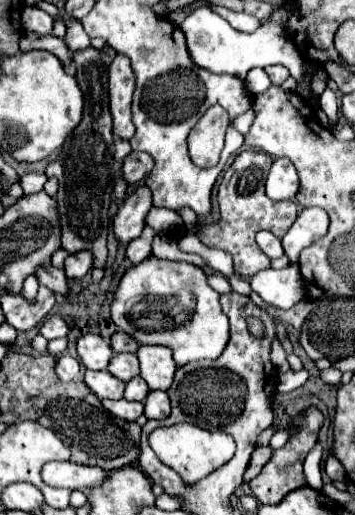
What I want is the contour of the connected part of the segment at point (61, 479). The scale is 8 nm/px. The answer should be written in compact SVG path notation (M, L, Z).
M51 461L51 463L45 463L41 469L41 479L47 485L79 489L79 491L101 485L105 475L107 473L103 469L75 465L71 461Z

